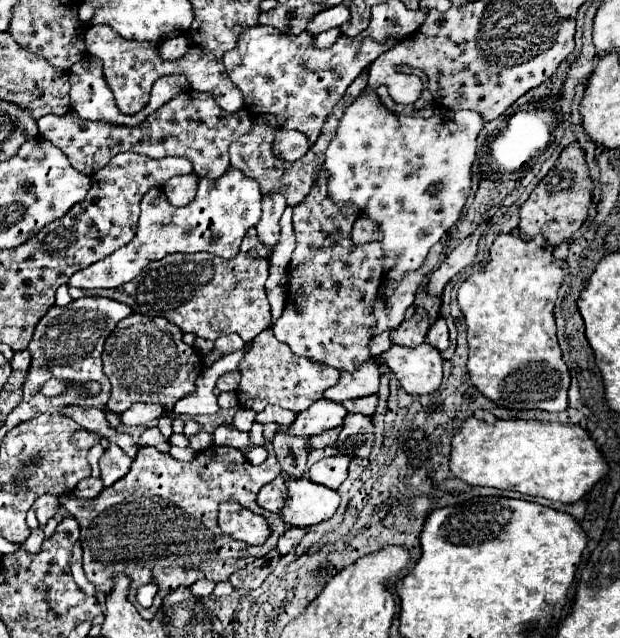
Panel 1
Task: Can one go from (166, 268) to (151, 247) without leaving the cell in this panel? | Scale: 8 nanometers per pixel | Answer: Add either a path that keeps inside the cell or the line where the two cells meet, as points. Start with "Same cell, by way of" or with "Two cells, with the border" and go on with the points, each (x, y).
Two cells, with the border (84, 289), (118, 289), (125, 286), (125, 283), (135, 279), (150, 262), (160, 261), (173, 253), (207, 252), (229, 260), (234, 259), (240, 252)

